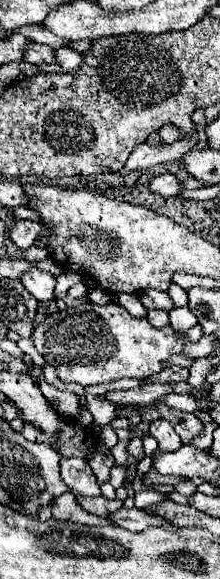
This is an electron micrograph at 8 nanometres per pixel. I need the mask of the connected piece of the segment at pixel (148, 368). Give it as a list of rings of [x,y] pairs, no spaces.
[[[86,302],[50,314],[40,326],[36,326],[36,330],[32,332],[32,340],[36,350],[46,358],[46,362],[56,366],[60,380],[90,386],[90,384],[114,382],[120,378],[148,378],[152,374],[158,374],[164,368],[164,362],[168,362],[172,354],[180,354],[184,350],[188,336],[186,332],[176,332],[172,326],[154,328],[146,318],[130,316],[128,310],[120,304],[112,302],[106,306],[98,306]]]

